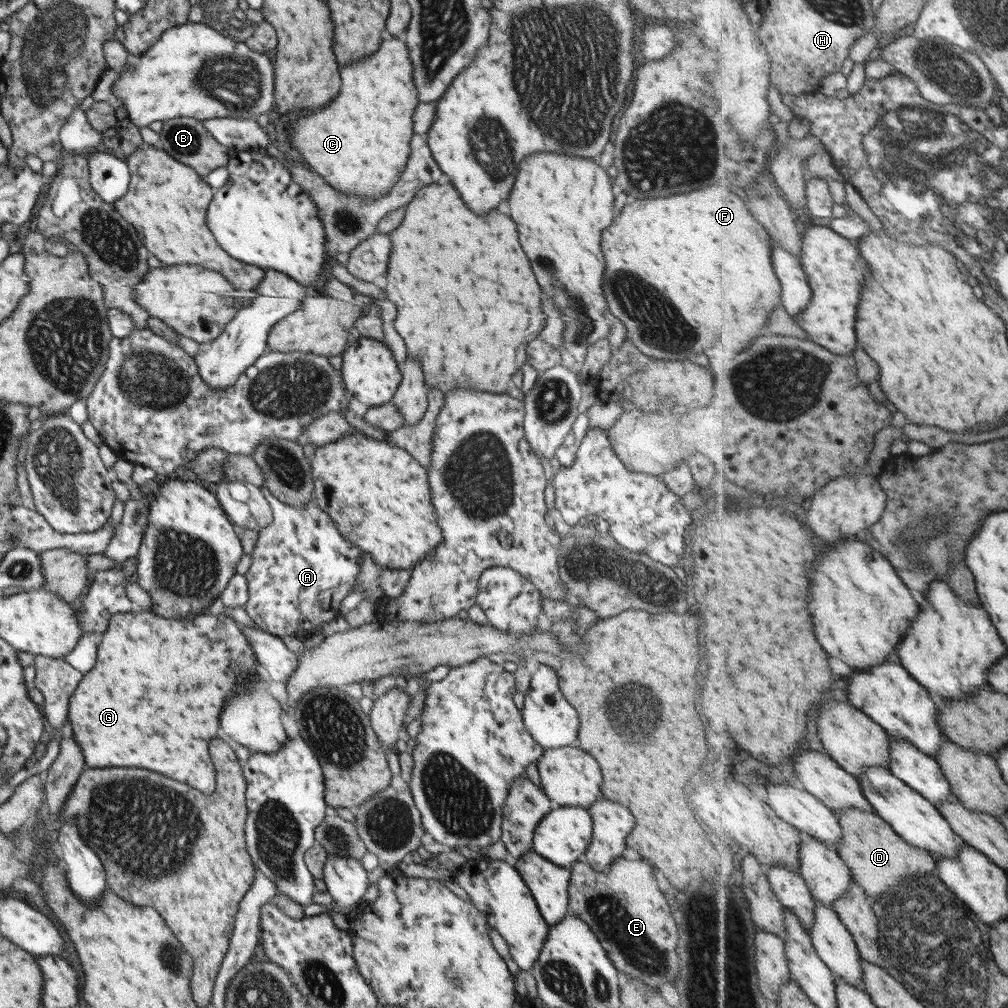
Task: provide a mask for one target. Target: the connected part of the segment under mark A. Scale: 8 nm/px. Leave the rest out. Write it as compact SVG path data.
M261 486L261 493L265 498L265 501L270 507L272 518L269 524L258 531L258 538L251 550L249 556L251 558L251 565L247 570L247 573L243 575L245 581L247 581L247 602L245 602L244 610L251 620L257 625L259 630L265 633L275 635L277 637L292 636L296 638L305 638L315 634L321 634L322 624L329 622L335 616L339 616L340 602L343 598L349 594L349 589L353 589L353 583L355 583L355 575L357 575L359 564L361 563L361 550L355 548L351 542L345 541L341 534L337 533L334 523L328 518L325 512L322 512L313 502L309 502L303 509L292 508L286 506L276 500L265 488Z

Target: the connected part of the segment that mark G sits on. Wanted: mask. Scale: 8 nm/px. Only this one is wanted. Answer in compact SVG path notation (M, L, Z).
M141 611L138 613L123 612L113 614L108 620L108 626L100 636L97 645L97 656L95 656L95 666L82 674L79 684L71 692L68 698L66 718L71 726L73 737L77 738L85 764L91 768L103 768L103 766L133 766L133 768L147 768L159 774L165 774L177 782L189 784L203 794L211 794L215 790L216 772L207 754L207 744L211 738L215 738L219 730L219 714L227 698L233 694L241 694L247 690L251 676L257 674L255 669L255 653L248 644L246 637L240 630L241 626L231 617L222 613L213 616L207 613L197 614L191 619L161 618L151 611Z

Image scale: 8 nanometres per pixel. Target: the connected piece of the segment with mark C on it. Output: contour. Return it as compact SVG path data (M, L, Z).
M384 33L382 42L379 44L379 49L373 55L365 56L365 58L353 62L353 64L339 66L339 70L341 90L339 90L337 98L335 98L325 110L319 110L317 114L307 114L305 118L297 118L297 122L293 122L293 124L289 126L293 132L289 132L287 138L291 147L294 147L313 172L324 179L325 184L329 184L331 188L335 188L335 190L339 190L339 192L351 192L351 196L353 196L353 198L359 198L359 200L361 200L361 198L363 198L363 200L365 200L365 198L367 198L367 200L377 200L377 198L381 198L381 196L385 196L385 194L389 192L391 186L393 186L393 182L395 182L395 180L399 178L399 174L403 172L405 162L407 162L407 157L409 157L410 154L410 140L414 134L413 110L415 110L415 106L418 103L417 89L414 86L412 78L411 59L409 59L408 49L405 47L403 39L397 39Z

